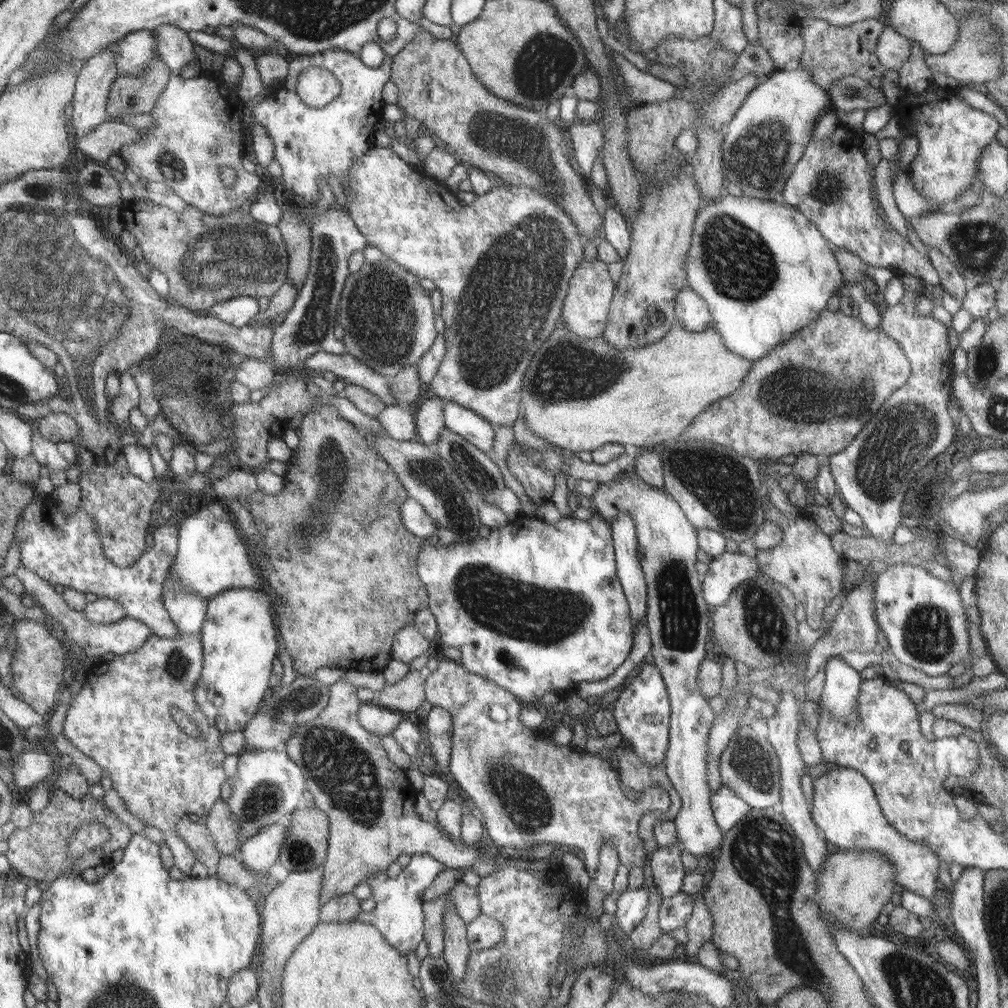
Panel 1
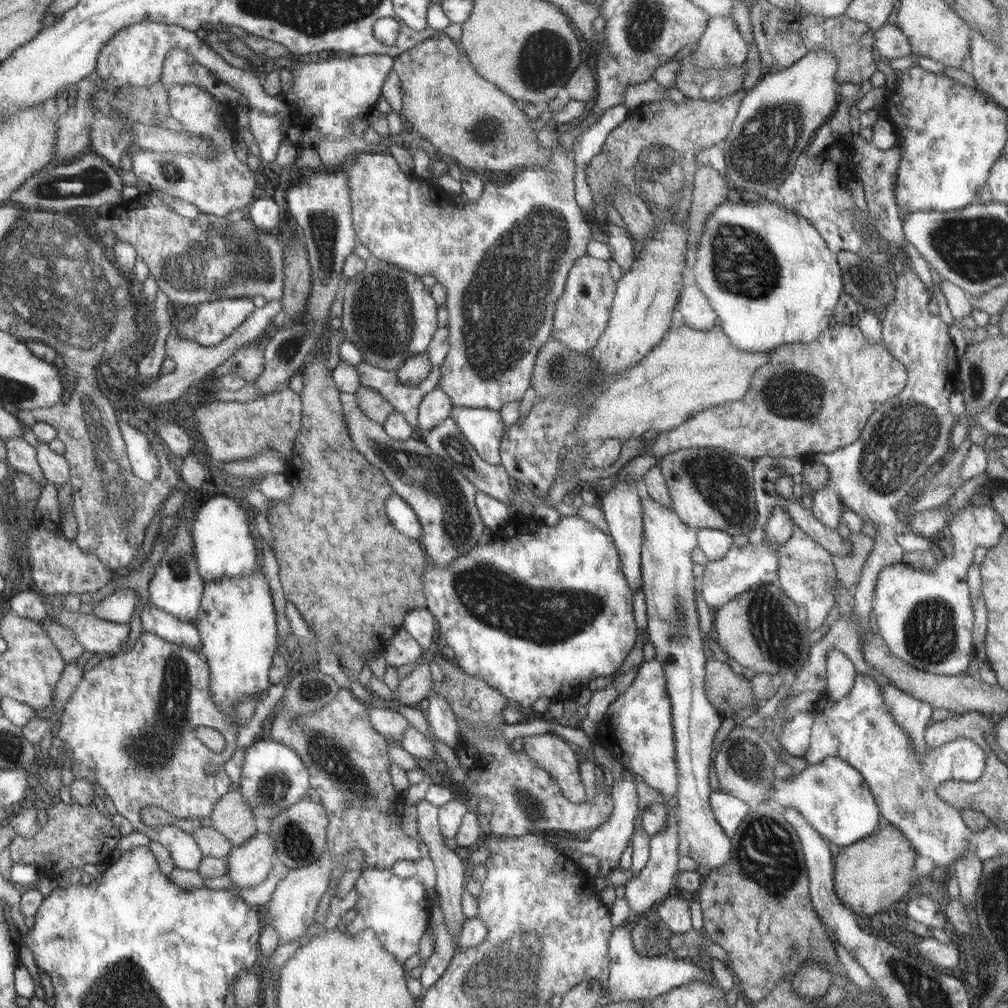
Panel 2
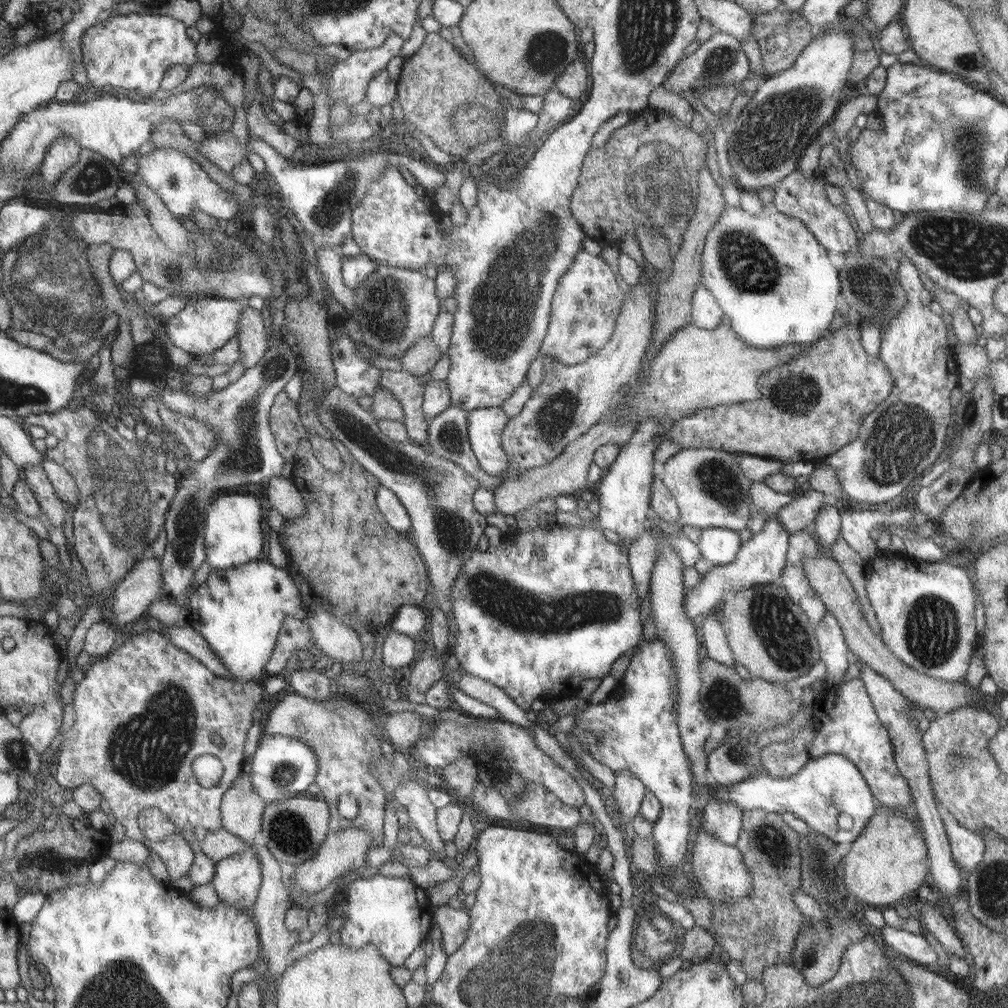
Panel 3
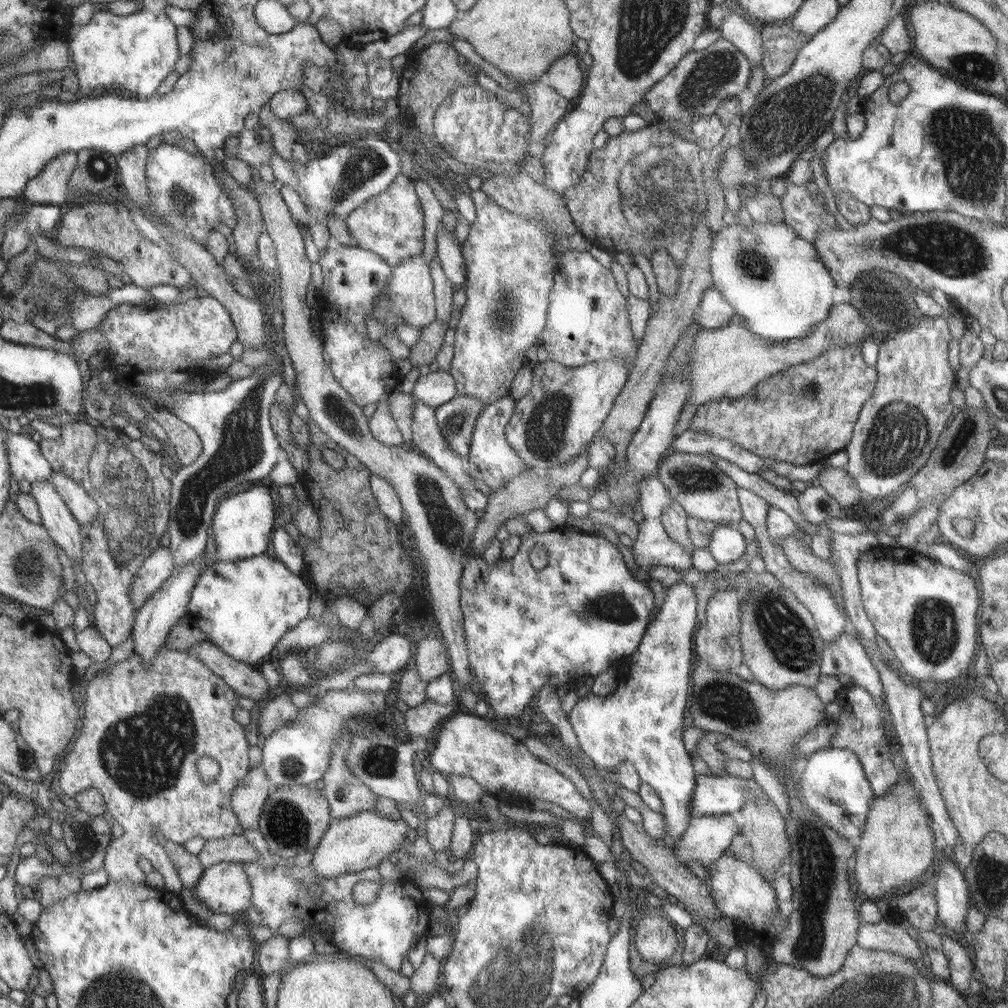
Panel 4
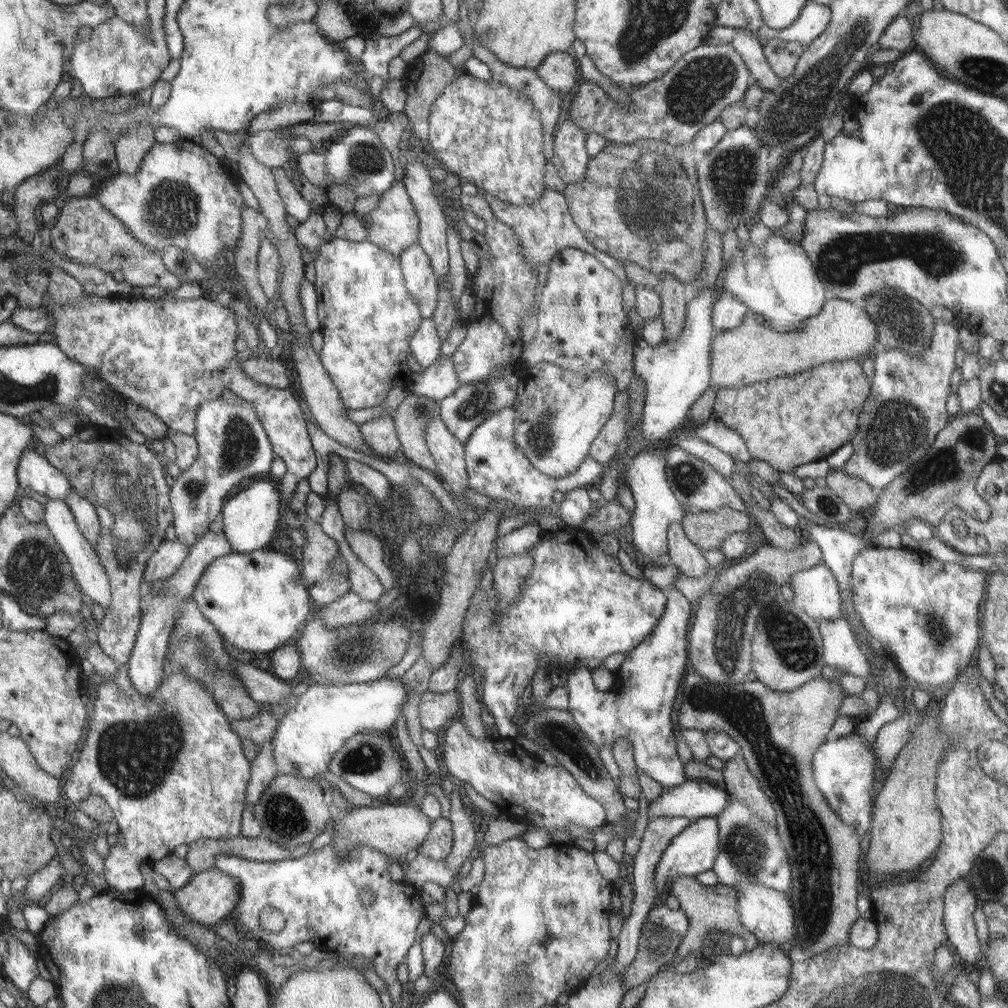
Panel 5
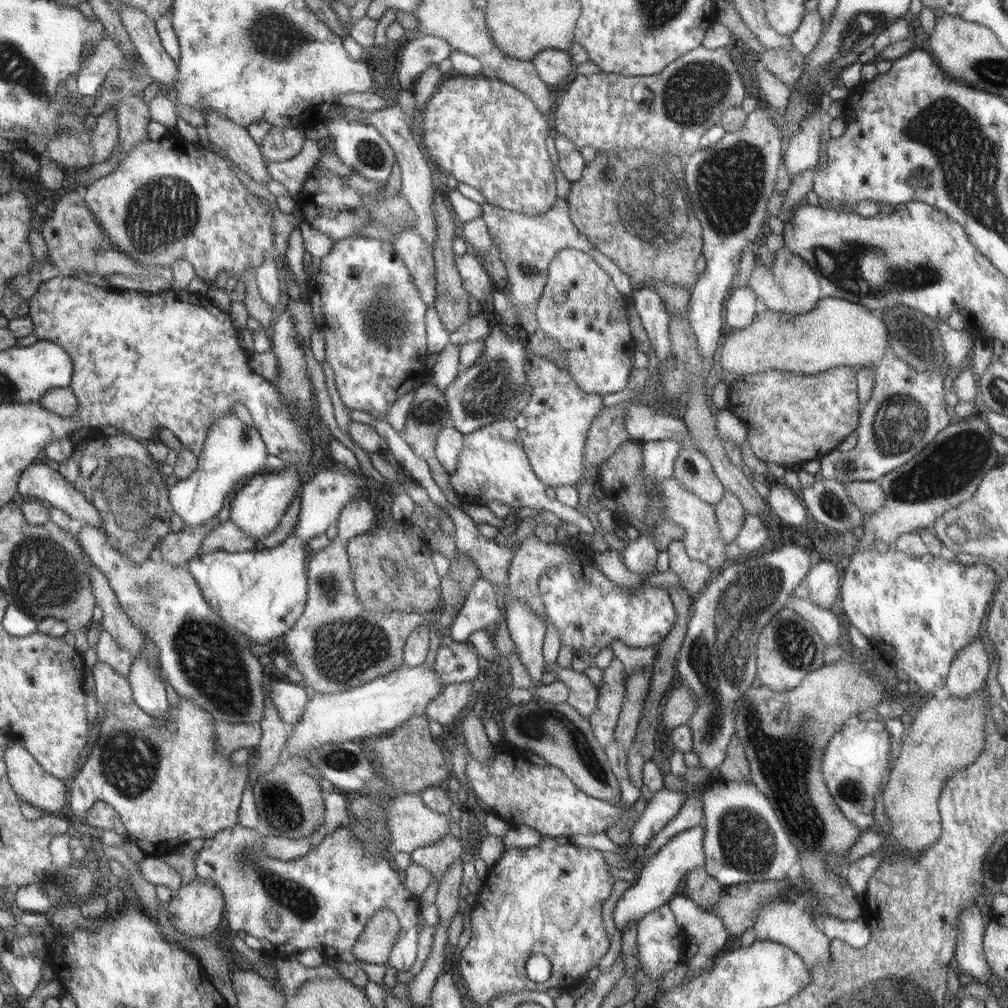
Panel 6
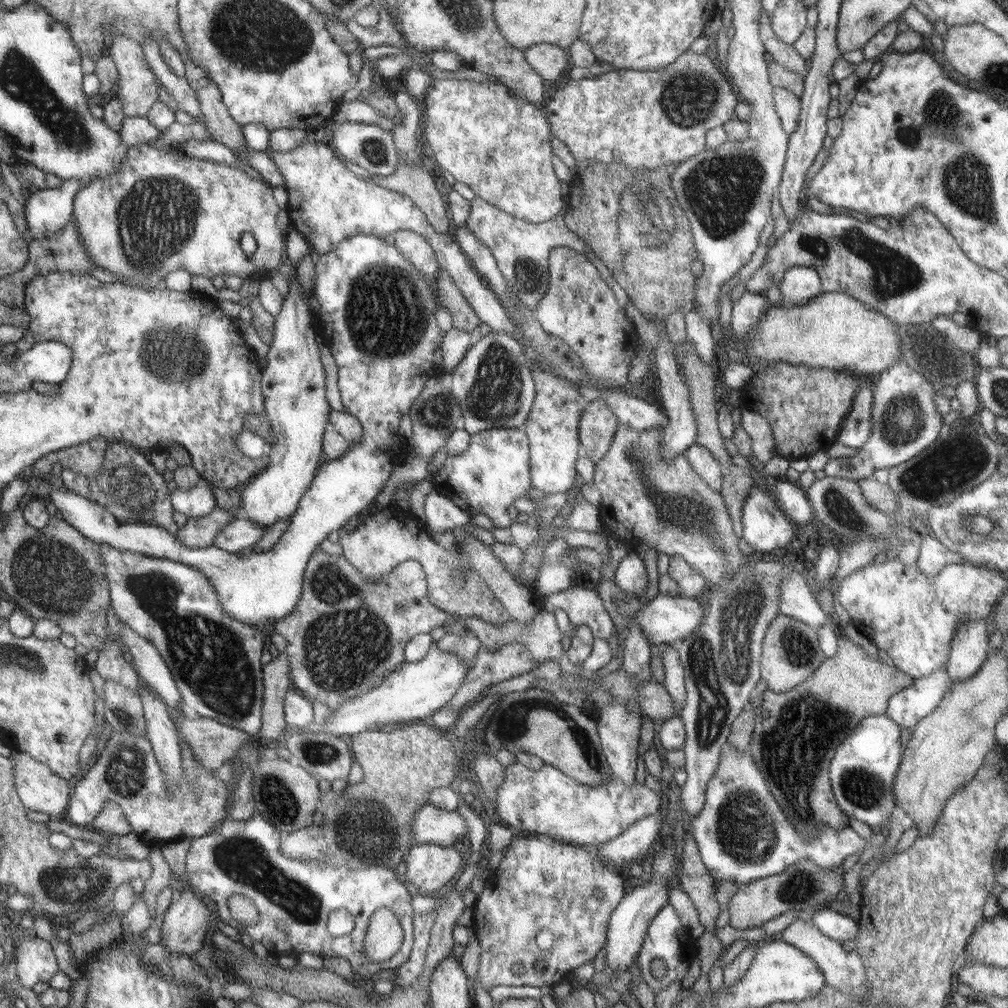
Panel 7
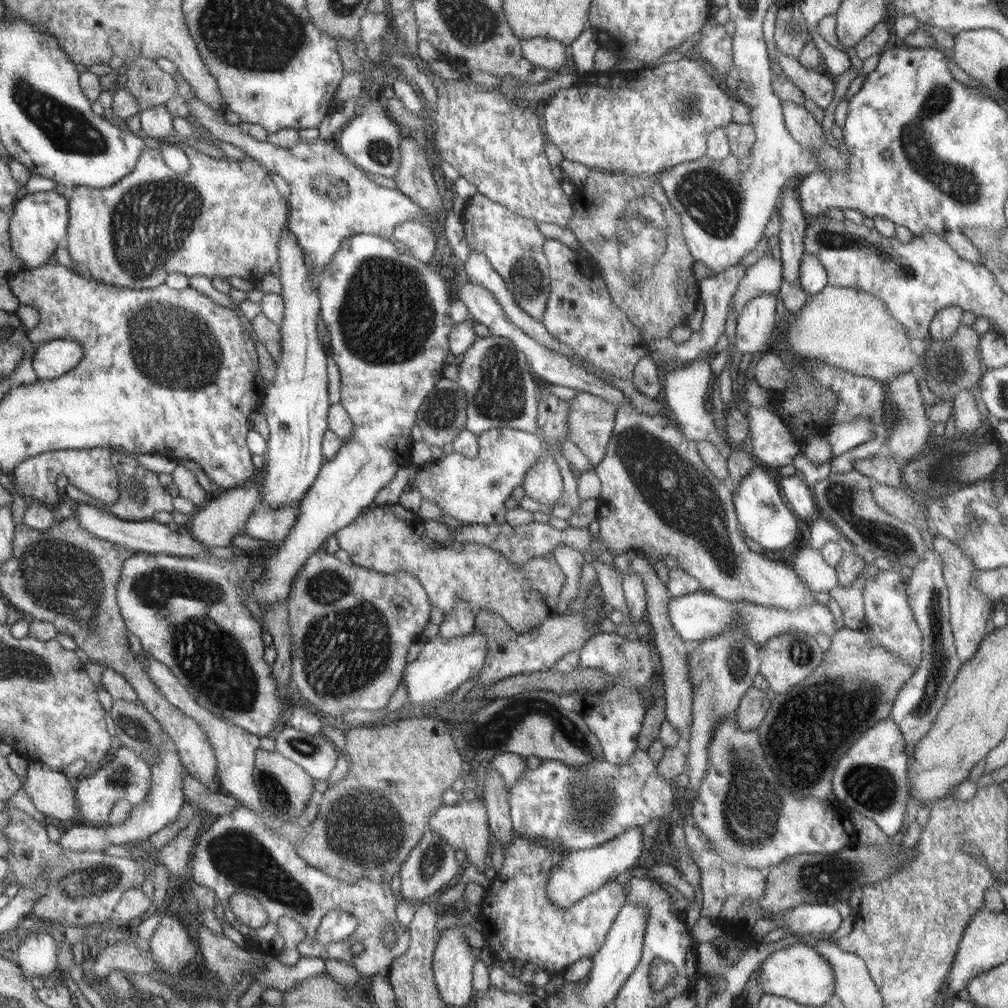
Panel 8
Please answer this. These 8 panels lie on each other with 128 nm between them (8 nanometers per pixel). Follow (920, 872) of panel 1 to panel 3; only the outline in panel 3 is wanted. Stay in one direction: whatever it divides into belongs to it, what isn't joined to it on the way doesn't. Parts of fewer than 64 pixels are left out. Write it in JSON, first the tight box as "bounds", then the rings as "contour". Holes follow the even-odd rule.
{"bounds":[713,753,879,845],"contour":[[[832,753],[810,758],[804,767],[791,777],[774,779],[768,772],[762,772],[729,787],[717,784],[713,800],[731,802],[744,812],[791,812],[805,820],[810,830],[822,833],[835,843],[843,845],[845,842],[854,843],[876,814],[879,802],[874,800],[872,793],[861,769],[849,757]]]}

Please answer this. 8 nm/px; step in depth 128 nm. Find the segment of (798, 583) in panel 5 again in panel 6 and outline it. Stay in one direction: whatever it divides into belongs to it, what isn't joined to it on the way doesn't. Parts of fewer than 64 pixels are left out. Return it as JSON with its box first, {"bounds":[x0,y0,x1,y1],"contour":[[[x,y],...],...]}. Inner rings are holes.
{"bounds":[806,560,838,609],"contour":[[[818,560],[810,573],[806,576],[810,599],[817,602],[822,608],[830,609],[836,596],[838,596],[838,575],[837,563],[835,560]]]}

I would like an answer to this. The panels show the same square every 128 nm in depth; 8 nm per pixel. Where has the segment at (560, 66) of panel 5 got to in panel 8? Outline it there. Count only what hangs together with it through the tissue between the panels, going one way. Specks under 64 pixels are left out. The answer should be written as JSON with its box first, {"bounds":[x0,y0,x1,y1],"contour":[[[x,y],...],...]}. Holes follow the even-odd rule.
{"bounds":[521,36,566,74],"contour":[[[537,36],[521,39],[521,44],[526,59],[532,61],[537,68],[558,74],[560,66],[566,62],[566,46],[559,40]]]}

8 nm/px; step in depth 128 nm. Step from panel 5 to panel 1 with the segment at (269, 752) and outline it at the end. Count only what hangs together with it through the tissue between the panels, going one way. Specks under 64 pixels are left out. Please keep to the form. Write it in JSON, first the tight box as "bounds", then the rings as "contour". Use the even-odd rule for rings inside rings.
{"bounds":[206,797,239,855],"contour":[[[222,797],[206,816],[206,826],[222,855],[234,855],[239,848],[239,826],[229,804]]]}

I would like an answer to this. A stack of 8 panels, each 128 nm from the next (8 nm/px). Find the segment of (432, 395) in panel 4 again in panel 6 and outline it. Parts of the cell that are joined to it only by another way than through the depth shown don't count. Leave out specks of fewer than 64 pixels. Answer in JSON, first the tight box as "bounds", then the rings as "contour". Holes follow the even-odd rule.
{"bounds":[431,342,463,391],"contour":[[[449,342],[438,352],[435,367],[431,370],[431,382],[441,391],[452,384],[458,373],[463,371],[460,349],[459,345]]]}

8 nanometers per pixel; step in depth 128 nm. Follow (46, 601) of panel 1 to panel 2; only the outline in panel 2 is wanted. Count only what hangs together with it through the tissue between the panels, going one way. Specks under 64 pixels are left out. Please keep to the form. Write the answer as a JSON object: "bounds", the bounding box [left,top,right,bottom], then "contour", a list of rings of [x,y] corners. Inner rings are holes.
{"bounds":[53,608,129,656],"contour":[[[66,608],[54,614],[53,619],[69,628],[85,648],[87,656],[109,655],[122,650],[120,645],[128,639],[129,624],[102,620],[94,614],[68,611]]]}

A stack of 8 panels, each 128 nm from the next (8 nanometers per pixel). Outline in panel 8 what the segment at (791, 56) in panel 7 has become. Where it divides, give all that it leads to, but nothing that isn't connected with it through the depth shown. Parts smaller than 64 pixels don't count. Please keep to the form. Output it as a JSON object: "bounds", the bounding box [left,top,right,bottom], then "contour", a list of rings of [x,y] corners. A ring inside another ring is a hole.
{"bounds":[776,47,835,110],"contour":[[[777,47],[776,55],[784,76],[802,90],[806,99],[816,102],[820,108],[825,110],[834,98],[835,89],[835,84],[832,84],[828,75],[812,68],[806,68],[805,65],[799,63],[797,58],[784,54]]]}

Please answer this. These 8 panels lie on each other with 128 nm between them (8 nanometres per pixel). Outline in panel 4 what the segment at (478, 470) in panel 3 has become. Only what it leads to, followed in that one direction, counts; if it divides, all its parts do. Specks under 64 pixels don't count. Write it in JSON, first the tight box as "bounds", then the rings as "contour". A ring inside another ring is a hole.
{"bounds":[435,395,485,459],"contour":[[[456,395],[451,401],[435,408],[435,418],[448,445],[460,458],[467,459],[470,454],[471,435],[485,404],[470,395]]]}

